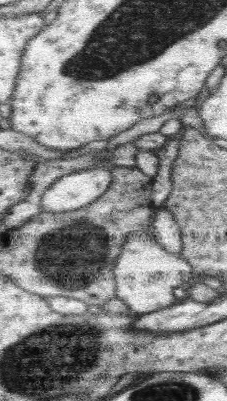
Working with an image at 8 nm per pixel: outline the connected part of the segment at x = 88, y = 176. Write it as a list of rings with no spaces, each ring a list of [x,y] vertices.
[[[111,166],[85,168],[53,182],[39,198],[41,212],[69,212],[94,203],[111,184]]]

